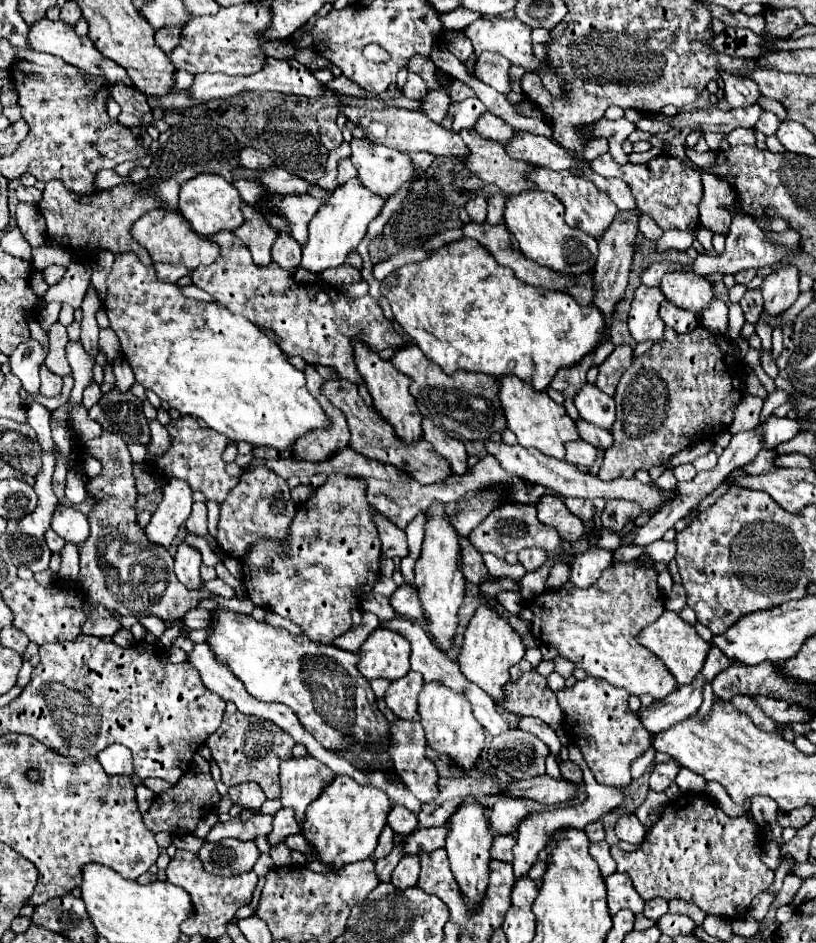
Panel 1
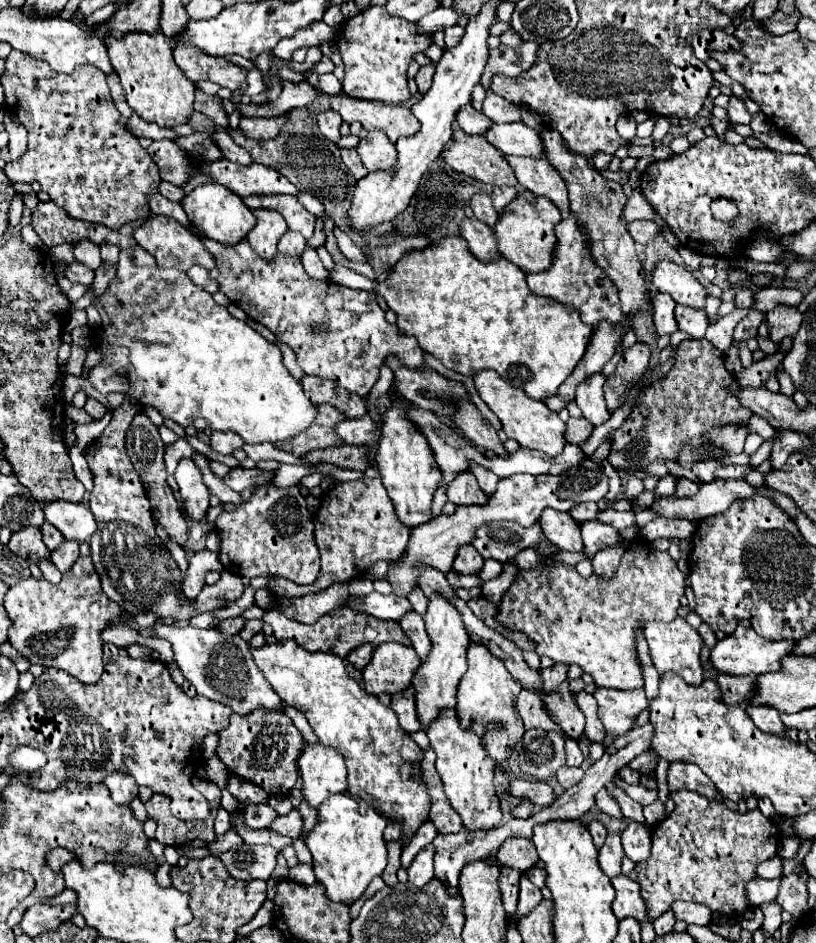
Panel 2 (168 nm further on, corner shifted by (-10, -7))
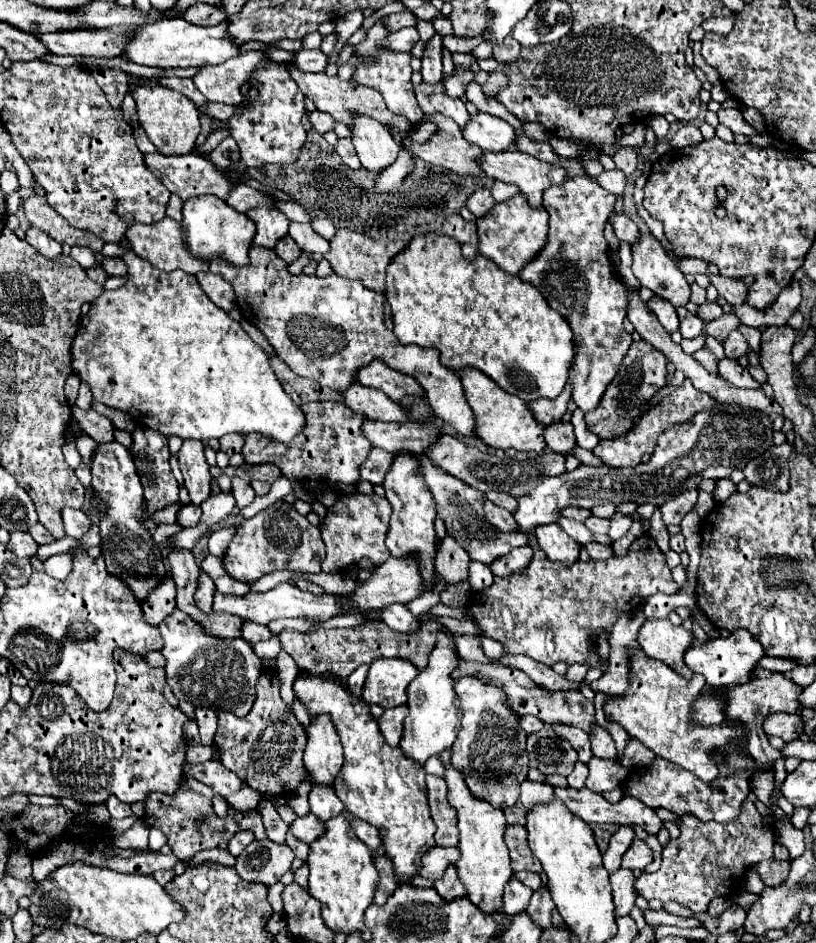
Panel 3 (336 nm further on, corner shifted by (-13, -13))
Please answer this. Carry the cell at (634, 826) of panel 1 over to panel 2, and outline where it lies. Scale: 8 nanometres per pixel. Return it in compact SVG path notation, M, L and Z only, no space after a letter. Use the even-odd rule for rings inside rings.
M630 821L630 825L622 831L622 847L624 847L624 853L634 863L648 859L648 855L650 855L650 829L648 829L648 825Z

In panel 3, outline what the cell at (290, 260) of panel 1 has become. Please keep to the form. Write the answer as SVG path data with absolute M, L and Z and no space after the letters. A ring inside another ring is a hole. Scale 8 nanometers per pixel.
M287 235L287 237L283 237L277 245L275 245L275 251L277 251L277 255L285 261L285 263L293 263L295 259L299 259L299 255L301 255L301 249L297 247L297 243Z

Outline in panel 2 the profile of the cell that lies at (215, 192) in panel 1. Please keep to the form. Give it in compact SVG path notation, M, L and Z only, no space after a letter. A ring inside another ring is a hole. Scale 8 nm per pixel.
M206 183L206 185L196 187L192 193L188 193L182 199L182 207L184 207L194 231L198 231L204 237L210 237L218 243L224 243L224 245L236 245L256 225L256 217L244 205L244 201L230 189L224 189L222 185L216 185L216 183Z

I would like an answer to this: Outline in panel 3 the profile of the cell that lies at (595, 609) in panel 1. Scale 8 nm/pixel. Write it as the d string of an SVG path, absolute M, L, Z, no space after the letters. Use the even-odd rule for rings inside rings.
M641 535L623 557L605 561L577 559L571 567L553 563L543 551L535 551L527 571L495 577L491 587L471 591L467 607L481 635L503 643L503 655L521 653L545 665L555 665L557 661L567 665L585 663L607 671L589 639L591 631L611 631L627 607L639 607L645 597L659 591L673 595L679 591L679 585L671 579L671 569L655 541L649 535Z

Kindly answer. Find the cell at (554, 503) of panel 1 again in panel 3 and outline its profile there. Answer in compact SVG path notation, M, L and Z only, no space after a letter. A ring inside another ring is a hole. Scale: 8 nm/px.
M557 523L535 527L535 537L539 547L545 551L545 555L551 561L571 565L579 559L579 549L581 549L579 543L575 543L565 531L561 531Z

